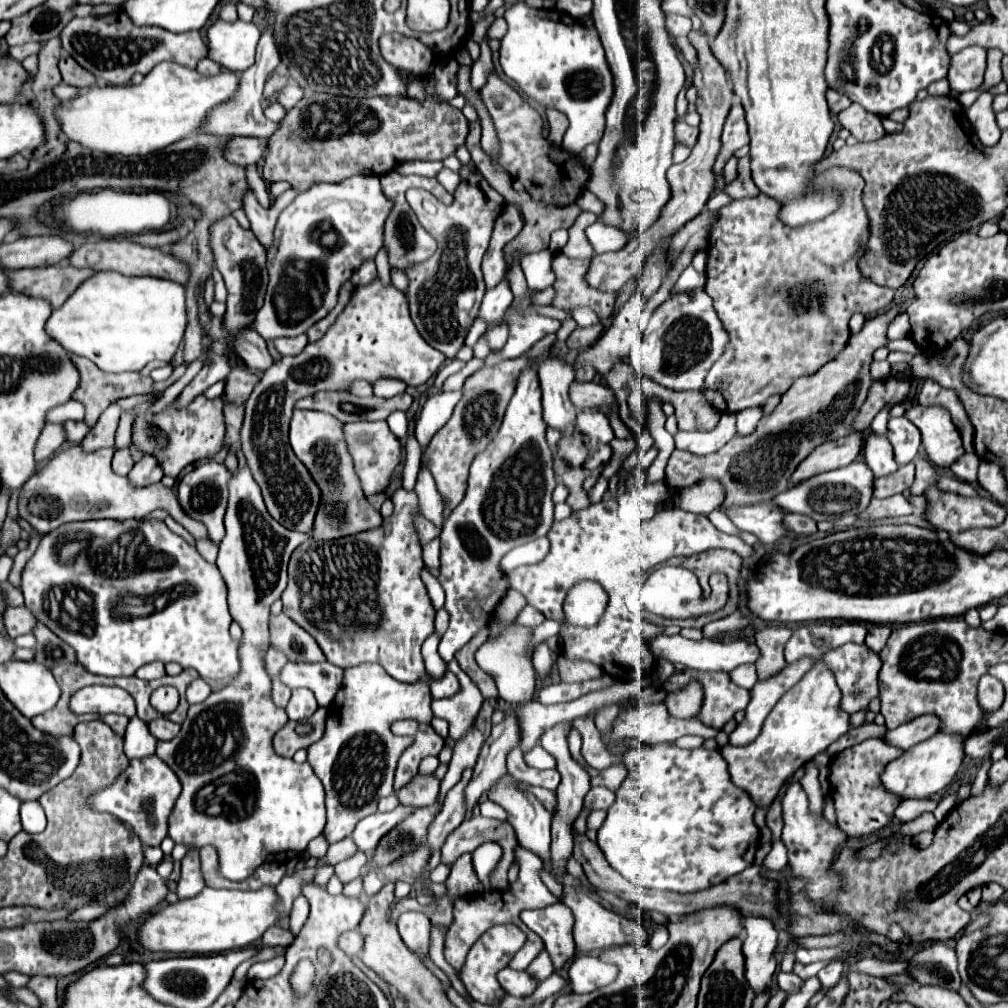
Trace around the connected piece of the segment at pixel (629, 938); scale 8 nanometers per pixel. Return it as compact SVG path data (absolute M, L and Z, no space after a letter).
M568 890L562 898L562 902L574 912L576 924L574 924L574 942L580 952L592 952L592 950L604 950L610 946L620 946L620 944L648 944L648 932L644 924L638 918L630 916L620 916L612 910L606 910L584 890Z

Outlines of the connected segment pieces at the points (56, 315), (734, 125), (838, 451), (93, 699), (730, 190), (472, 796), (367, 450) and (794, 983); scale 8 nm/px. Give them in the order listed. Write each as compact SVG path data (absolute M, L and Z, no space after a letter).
M112 270L94 272L88 280L84 280L76 292L62 304L62 308L54 310L44 326L46 334L60 342L60 346L76 356L84 356L92 360L100 370L118 374L118 372L138 372L150 360L170 362L182 342L186 328L186 306L184 306L184 288L178 282L162 280L162 278L130 278Z
M734 96L732 100L732 108L730 108L730 114L724 122L723 132L721 135L722 152L726 156L732 156L738 148L746 146L750 142L748 138L748 124L746 124L746 118L744 118L744 108L740 104L740 100Z
M852 432L844 438L830 440L814 448L808 458L804 458L798 468L792 474L792 482L798 484L800 480L806 480L810 476L816 476L820 472L828 472L840 466L846 466L854 462L864 446L864 434L862 432Z
M86 686L70 696L68 708L74 714L122 714L128 718L136 716L134 698L114 686Z
M748 156L740 158L740 162L738 162L738 178L732 184L728 184L724 188L724 192L728 196L732 196L734 200L740 200L740 198L746 198L746 196L750 198L750 196L758 194L758 188L750 178L750 158Z
M510 712L506 714L504 722L492 726L492 734L486 738L478 762L474 766L472 780L464 788L466 798L466 816L464 820L472 818L472 810L478 804L480 796L492 788L504 774L506 774L506 754L510 748L520 744L520 728L516 716Z
M354 422L354 424L346 424L344 432L364 494L374 496L386 492L394 468L402 462L402 446L398 438L390 432L386 422Z
M778 972L776 974L776 986L780 988L780 990L786 990L786 992L796 992L796 990L800 990L800 986L802 986L802 980L796 976L796 974L792 974L792 972Z

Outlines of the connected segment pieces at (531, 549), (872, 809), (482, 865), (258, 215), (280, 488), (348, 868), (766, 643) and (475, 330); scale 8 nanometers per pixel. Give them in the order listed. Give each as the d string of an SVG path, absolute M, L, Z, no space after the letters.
M542 536L542 538L536 538L536 540L530 540L522 546L516 546L514 550L510 550L502 560L500 560L500 570L504 574L508 574L512 568L516 566L522 566L522 564L534 564L534 562L540 562L544 556L548 554L548 538Z
M870 738L870 740L864 740L862 744L842 750L840 754L836 754L836 758L832 758L830 796L834 800L838 826L844 832L848 832L848 836L854 838L854 836L878 832L892 820L894 808L900 804L900 800L892 800L892 796L888 796L888 792L880 788L880 770L900 754L902 750L888 746L884 740Z
M486 842L472 852L472 864L478 880L484 884L484 890L492 890L488 882L488 874L496 868L500 856L502 856L502 848L496 842Z
M246 190L246 192L244 192L244 196L242 196L242 210L246 212L246 218L250 220L250 226L252 226L254 236L256 236L264 246L270 246L270 244L272 244L272 230L274 230L274 226L276 226L278 212L280 212L294 196L296 196L296 190L288 190L286 194L282 194L280 198L276 198L268 208L262 208L252 190Z
M376 278L366 286L358 286L324 338L308 344L294 358L274 362L248 398L240 442L268 512L286 528L308 532L314 526L320 506L318 484L288 444L288 424L296 400L316 390L348 392L356 380L374 384L380 378L396 378L408 386L420 386L438 372L444 360L446 356L442 352L434 350L418 336L408 312L408 300L394 284L386 286Z
M356 852L354 858L348 858L348 860L344 860L344 862L338 864L338 866L334 868L334 874L338 876L338 880L340 880L342 884L348 884L348 882L360 878L362 868L366 866L366 862L368 862L366 854L364 854L364 852Z
M768 626L754 634L756 644L762 652L758 660L758 678L768 678L786 666L784 646L790 638L790 628L786 626Z
M478 316L478 318L474 320L474 324L472 324L472 328L470 328L468 336L466 336L466 344L468 344L468 346L474 346L474 344L476 344L476 340L484 334L484 330L486 330L486 320Z

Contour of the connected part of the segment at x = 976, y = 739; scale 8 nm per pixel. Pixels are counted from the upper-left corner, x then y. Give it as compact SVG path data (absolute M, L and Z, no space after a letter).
M990 728L984 732L976 732L964 740L964 756L968 758L984 758L992 750L992 740L1000 736L1000 728Z

